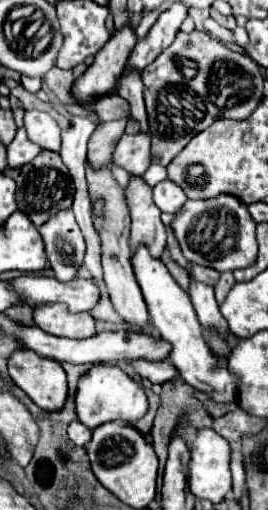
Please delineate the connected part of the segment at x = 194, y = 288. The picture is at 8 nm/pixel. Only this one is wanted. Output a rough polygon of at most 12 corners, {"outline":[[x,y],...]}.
{"outline":[[189,277],[189,297],[201,325],[231,341],[213,287]]}

